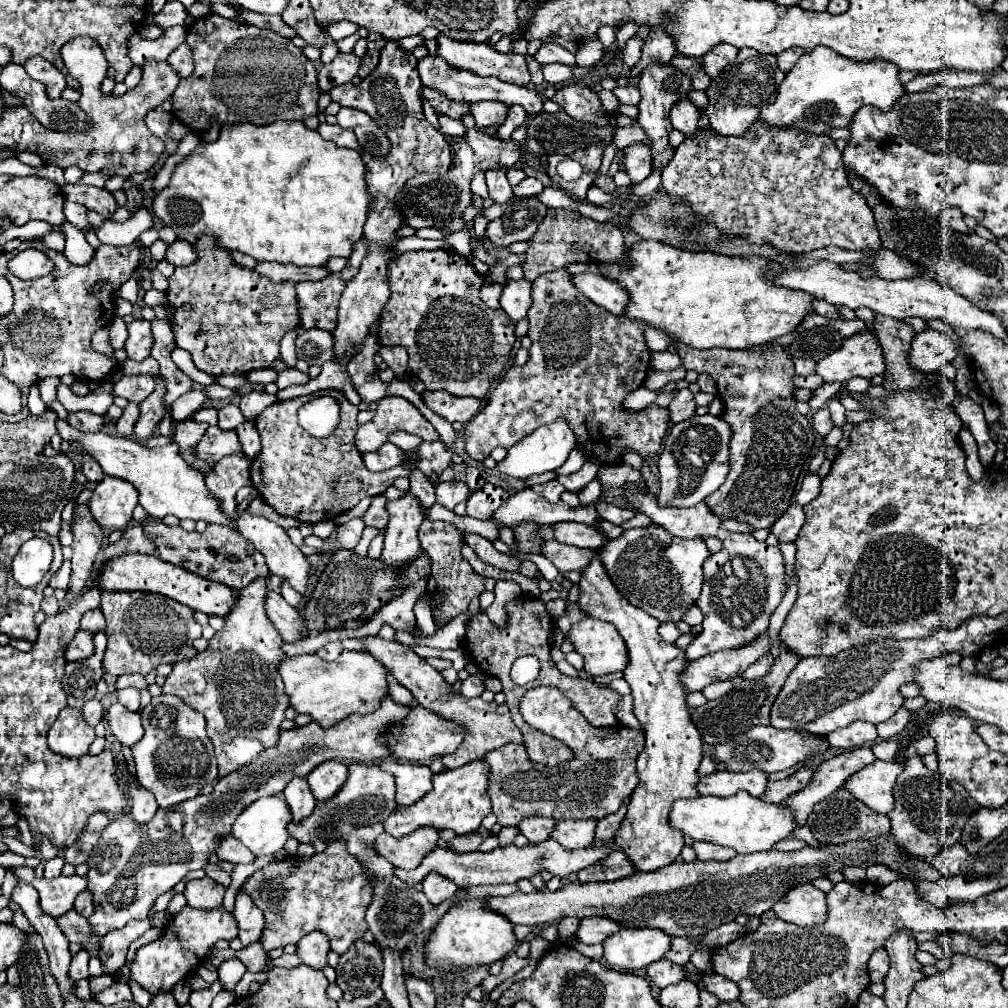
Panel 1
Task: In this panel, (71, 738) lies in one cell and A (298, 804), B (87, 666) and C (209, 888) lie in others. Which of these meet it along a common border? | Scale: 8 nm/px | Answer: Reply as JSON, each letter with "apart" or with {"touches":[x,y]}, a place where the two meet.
{"A":"apart","B":{"touches":[73,707]},"C":"apart"}

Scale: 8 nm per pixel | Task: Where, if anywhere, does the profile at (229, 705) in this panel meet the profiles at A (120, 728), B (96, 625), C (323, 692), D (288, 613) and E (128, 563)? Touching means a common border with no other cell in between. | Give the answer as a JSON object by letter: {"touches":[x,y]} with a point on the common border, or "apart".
{"A":"apart","B":"apart","C":{"touches":[282,681]},"D":{"touches":[269,618]},"E":{"touches":[233,605]}}

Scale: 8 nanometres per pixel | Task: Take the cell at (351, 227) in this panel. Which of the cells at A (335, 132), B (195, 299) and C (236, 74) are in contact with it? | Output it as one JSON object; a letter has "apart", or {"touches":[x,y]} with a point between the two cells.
{"A":{"touches":[334,142]},"B":{"touches":[209,235]},"C":{"touches":[260,124]}}

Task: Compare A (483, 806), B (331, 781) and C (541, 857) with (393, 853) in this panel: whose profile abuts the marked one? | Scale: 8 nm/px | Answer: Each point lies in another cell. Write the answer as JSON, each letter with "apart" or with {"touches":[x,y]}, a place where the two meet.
{"A":{"touches":[410,832]},"B":"apart","C":{"touches":[419,863]}}

